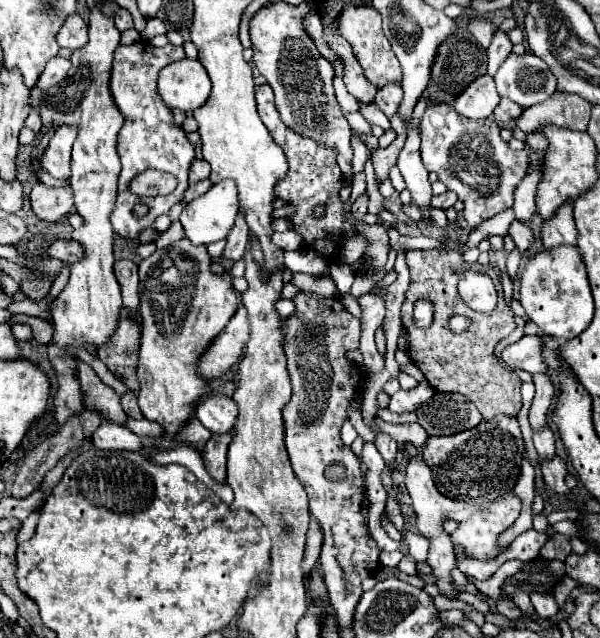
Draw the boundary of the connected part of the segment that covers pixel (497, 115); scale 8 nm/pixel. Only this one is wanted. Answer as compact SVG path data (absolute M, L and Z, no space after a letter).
M502 99L498 103L498 107L494 109L494 119L500 123L500 125L506 125L514 119L518 119L522 115L522 107L518 107L514 101L510 99Z

